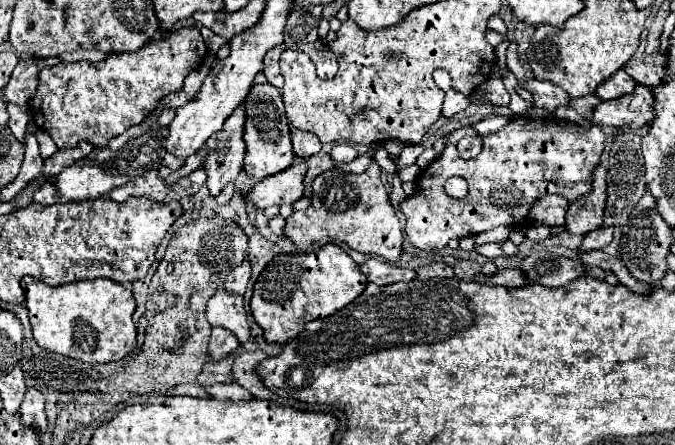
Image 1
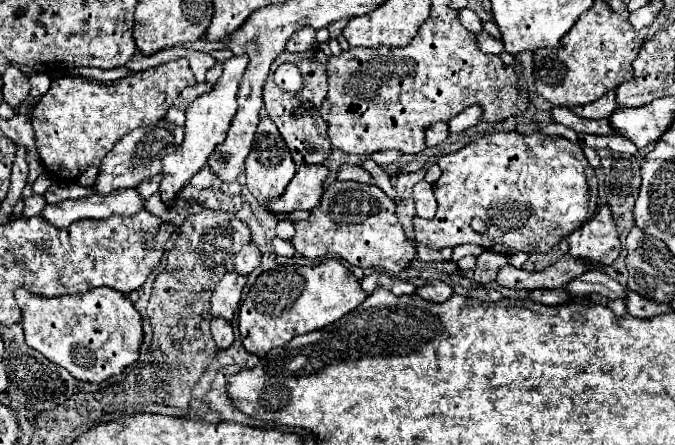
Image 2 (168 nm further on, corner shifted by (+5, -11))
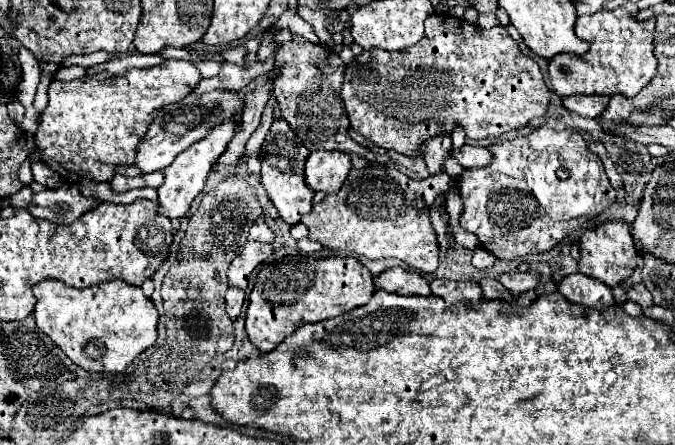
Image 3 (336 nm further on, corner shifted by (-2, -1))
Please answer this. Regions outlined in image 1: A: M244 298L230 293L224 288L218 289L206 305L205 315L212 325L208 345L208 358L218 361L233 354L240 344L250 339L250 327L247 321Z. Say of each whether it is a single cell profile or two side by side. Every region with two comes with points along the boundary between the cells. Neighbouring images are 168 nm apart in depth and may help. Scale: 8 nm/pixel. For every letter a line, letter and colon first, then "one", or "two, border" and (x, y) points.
A: two, border (212, 326), (218, 324), (226, 328), (240, 343)

